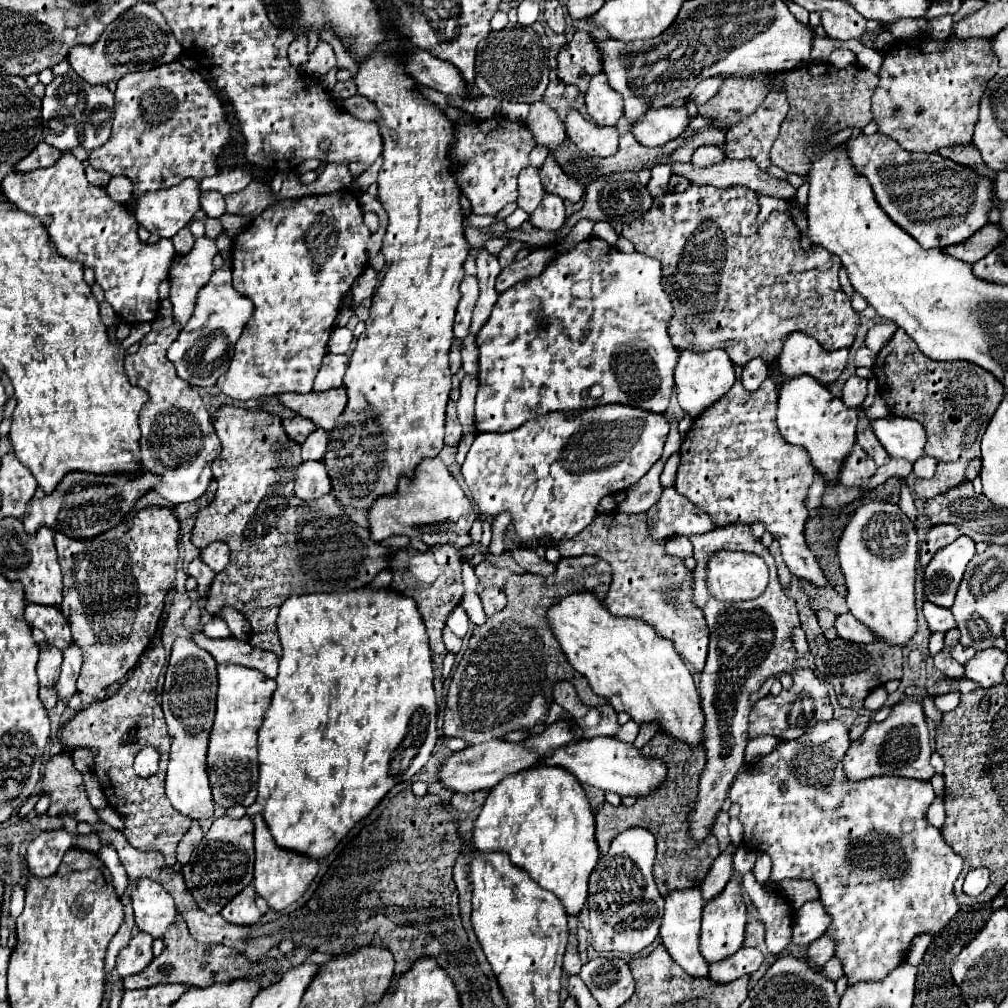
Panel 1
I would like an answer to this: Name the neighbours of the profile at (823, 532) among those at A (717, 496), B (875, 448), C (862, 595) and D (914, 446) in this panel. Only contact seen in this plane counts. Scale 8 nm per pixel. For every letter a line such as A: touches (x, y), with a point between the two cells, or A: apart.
A: touches (806, 541)
B: apart
C: touches (836, 551)
D: apart

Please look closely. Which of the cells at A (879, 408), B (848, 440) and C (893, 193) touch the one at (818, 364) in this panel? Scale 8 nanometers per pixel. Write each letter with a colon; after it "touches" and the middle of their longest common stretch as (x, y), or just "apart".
A: apart
B: touches (808, 375)
C: apart

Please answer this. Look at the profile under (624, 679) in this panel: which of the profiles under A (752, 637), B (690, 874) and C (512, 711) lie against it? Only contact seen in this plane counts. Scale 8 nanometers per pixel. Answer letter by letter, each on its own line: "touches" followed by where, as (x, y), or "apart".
A: touches (703, 714)
B: touches (680, 739)
C: touches (561, 647)

